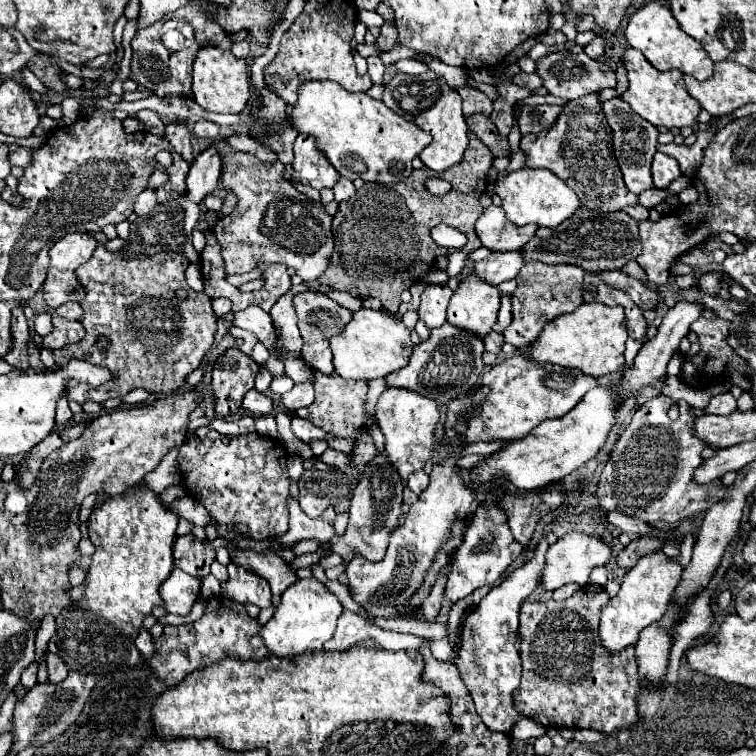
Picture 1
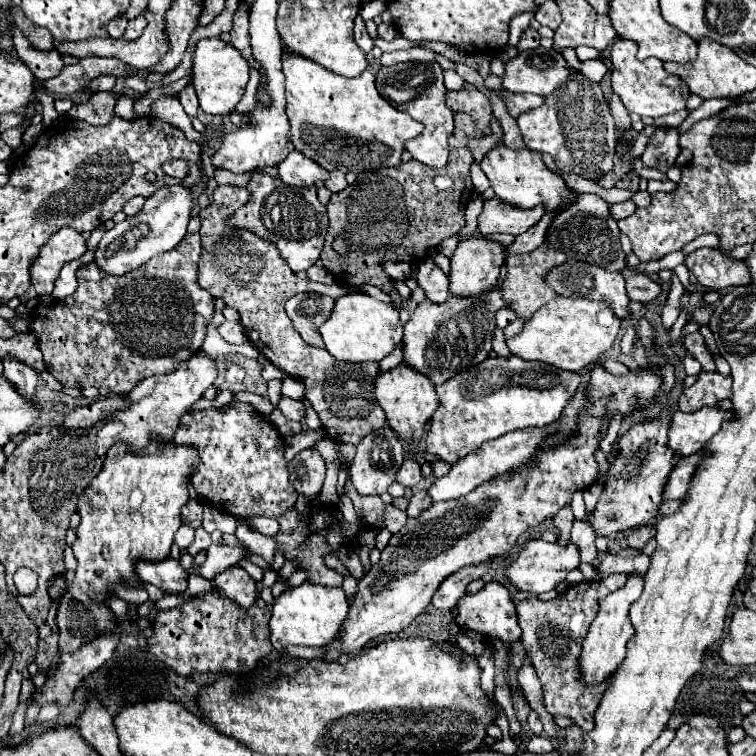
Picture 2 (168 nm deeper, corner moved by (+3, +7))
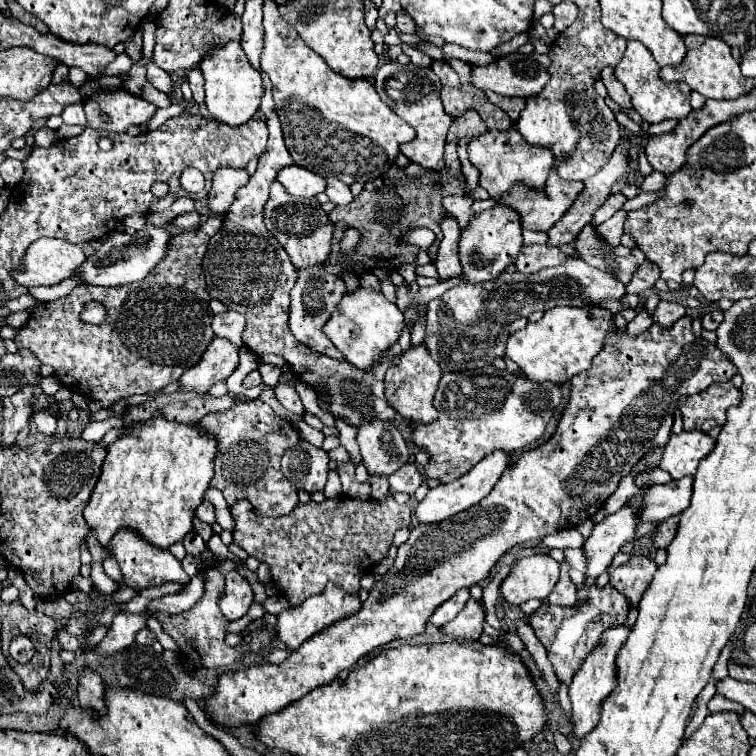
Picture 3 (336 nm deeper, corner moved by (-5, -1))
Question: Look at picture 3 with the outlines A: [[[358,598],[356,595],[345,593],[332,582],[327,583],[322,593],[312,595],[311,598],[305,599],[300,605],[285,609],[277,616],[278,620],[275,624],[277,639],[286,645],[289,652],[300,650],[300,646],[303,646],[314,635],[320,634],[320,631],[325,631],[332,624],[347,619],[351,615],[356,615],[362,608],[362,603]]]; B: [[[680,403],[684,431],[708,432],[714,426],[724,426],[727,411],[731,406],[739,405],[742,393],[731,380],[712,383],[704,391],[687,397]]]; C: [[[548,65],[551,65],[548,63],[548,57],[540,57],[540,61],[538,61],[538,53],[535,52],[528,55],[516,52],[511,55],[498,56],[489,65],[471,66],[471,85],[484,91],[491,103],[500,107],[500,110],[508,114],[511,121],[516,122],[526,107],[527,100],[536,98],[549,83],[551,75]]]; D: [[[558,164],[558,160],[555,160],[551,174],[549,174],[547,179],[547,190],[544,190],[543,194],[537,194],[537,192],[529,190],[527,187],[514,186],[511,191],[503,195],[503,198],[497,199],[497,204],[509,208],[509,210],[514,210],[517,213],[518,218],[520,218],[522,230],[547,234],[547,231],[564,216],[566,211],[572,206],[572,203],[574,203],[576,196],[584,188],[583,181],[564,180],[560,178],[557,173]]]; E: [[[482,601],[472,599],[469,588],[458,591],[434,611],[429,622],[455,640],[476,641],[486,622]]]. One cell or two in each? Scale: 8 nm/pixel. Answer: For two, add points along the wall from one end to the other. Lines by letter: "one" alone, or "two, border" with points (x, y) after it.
A: one
B: one
C: two, border (485, 92), (490, 90), (509, 97), (520, 96), (526, 100)
D: one
E: two, border (470, 597), (455, 616), (440, 627)

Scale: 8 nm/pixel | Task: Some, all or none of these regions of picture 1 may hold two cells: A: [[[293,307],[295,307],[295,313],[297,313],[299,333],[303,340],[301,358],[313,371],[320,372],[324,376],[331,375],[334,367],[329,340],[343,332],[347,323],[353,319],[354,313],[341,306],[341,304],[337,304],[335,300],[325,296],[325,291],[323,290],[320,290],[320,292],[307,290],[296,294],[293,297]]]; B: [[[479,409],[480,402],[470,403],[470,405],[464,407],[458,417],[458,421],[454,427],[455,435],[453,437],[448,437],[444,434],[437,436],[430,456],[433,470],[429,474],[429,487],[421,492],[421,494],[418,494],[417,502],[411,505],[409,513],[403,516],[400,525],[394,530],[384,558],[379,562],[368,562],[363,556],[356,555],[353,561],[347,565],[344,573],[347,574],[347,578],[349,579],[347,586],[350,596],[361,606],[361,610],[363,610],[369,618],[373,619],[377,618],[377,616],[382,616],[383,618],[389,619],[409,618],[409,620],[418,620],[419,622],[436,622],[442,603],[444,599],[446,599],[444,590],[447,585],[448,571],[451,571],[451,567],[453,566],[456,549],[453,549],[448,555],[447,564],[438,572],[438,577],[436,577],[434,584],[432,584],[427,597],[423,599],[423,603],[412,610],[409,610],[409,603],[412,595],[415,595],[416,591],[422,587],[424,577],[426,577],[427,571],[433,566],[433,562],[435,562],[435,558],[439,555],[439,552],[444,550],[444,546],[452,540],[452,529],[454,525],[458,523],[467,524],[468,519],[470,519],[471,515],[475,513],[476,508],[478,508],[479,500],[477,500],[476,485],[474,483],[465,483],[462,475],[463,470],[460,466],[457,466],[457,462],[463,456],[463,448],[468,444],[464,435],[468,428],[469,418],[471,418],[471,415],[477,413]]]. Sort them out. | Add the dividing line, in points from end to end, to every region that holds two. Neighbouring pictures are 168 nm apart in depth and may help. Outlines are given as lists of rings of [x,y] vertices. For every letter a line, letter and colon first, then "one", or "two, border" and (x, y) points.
A: one
B: one

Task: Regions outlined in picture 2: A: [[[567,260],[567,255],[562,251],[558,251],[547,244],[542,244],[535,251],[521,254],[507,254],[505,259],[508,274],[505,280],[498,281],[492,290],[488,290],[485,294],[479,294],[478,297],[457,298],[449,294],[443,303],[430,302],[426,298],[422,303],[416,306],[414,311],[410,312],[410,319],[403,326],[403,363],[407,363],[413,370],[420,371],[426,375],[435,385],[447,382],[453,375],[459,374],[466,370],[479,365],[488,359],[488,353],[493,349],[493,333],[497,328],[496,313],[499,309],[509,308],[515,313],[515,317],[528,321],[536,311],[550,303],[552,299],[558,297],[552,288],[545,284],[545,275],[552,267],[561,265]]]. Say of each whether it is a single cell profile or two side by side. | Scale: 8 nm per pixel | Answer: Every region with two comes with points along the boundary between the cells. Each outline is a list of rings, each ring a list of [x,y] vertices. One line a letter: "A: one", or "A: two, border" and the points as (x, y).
A: two, border (503, 282), (502, 295), (508, 302), (507, 307)

